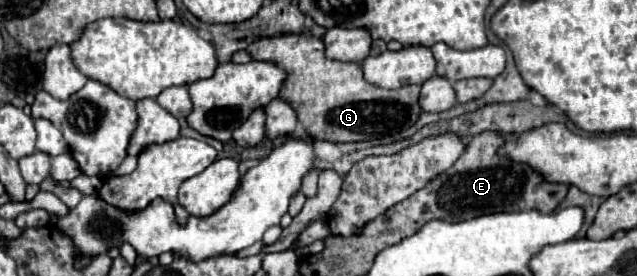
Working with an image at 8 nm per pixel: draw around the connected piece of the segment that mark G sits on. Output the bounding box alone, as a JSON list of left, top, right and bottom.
[247,34,421,142]

